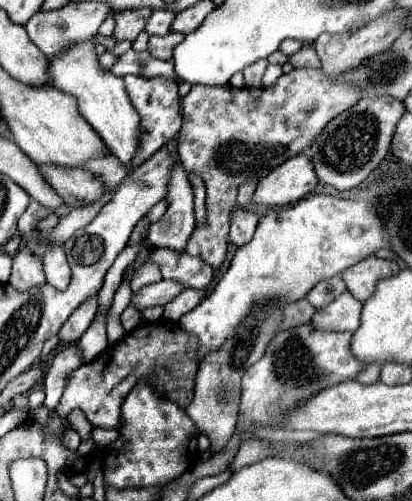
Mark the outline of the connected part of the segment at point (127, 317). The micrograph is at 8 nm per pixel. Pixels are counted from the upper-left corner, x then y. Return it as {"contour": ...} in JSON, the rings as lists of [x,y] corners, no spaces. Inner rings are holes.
{"contour":[[[130,303],[121,314],[121,323],[127,332],[131,332],[141,323],[141,313]]]}

